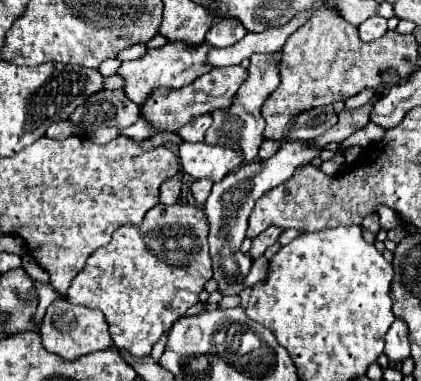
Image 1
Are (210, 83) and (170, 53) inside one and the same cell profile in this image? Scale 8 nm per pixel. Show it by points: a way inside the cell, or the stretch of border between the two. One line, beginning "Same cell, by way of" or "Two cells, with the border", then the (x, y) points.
Two cells, with the border (141, 106), (157, 88), (167, 87), (176, 90), (188, 87), (196, 79), (200, 79), (201, 76), (212, 71), (212, 67)

